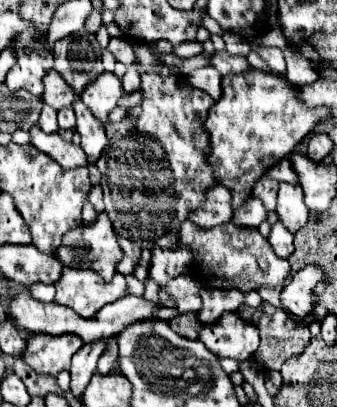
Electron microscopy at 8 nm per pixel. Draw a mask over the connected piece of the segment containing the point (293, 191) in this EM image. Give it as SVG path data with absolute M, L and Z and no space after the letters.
M280 184L278 192L278 218L290 230L296 232L308 222L308 208L304 206L304 192L298 184Z

